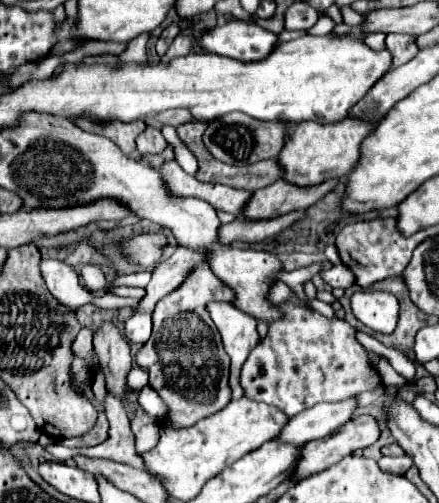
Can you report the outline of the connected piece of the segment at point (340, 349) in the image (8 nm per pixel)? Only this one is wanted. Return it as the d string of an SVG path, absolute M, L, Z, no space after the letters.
M283 302L279 308L285 314L283 320L269 324L267 336L251 350L241 368L241 386L247 398L275 406L293 418L319 402L341 402L379 388L381 378L355 340L355 328L345 320L329 320L291 302Z

